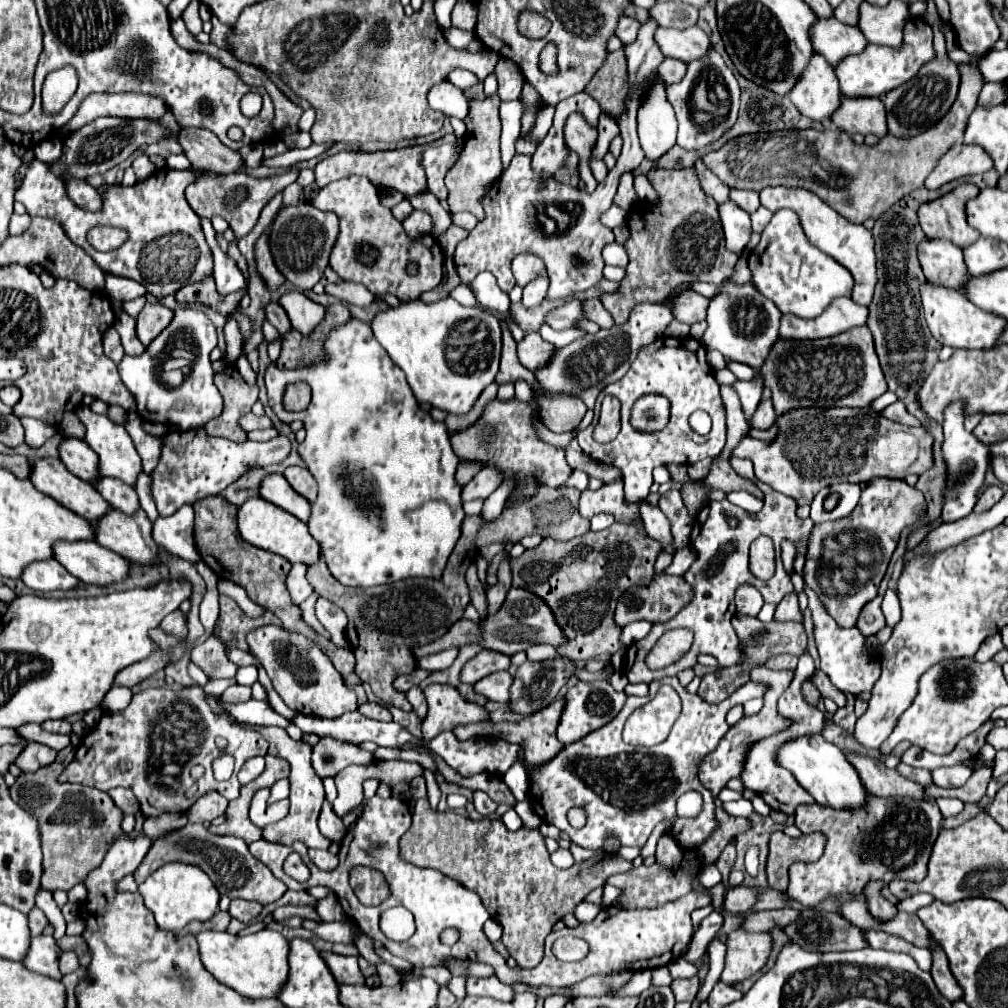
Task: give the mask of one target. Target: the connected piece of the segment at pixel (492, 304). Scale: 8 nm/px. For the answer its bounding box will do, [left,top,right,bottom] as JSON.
[469,272,509,312]

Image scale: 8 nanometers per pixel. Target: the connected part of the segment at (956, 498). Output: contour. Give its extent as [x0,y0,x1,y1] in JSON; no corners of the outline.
[941,402,993,522]

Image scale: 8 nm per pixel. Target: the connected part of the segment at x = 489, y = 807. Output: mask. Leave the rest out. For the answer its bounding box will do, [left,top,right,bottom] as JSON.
[473,790,497,816]

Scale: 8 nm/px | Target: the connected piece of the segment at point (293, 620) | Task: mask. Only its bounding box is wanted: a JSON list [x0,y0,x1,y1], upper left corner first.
[195,496,355,674]

